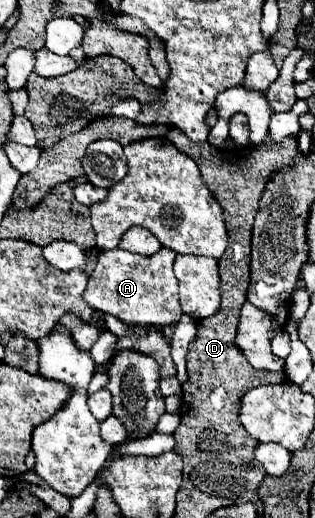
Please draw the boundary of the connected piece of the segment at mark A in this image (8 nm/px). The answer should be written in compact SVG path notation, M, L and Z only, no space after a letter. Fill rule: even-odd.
M165 246L153 256L137 256L119 248L101 250L99 262L85 290L87 304L107 314L115 314L115 318L125 324L173 328L183 316L183 310L179 306L179 286L173 274L173 260L176 256L175 251Z

